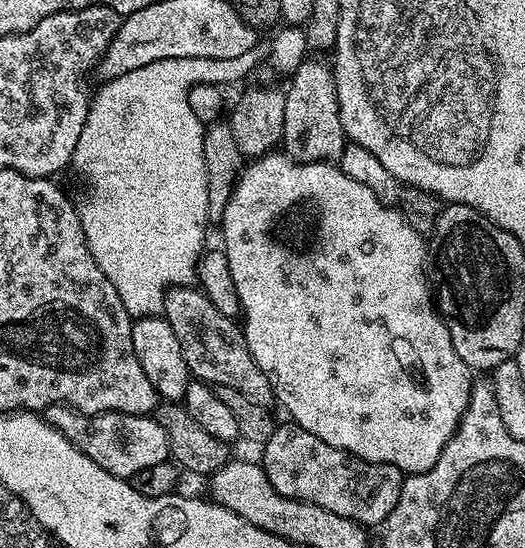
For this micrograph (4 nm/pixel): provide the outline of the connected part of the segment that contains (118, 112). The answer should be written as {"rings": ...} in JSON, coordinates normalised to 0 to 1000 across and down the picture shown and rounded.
{"rings":[[[486,95],[453,100],[453,108],[309,108],[301,115],[278,115],[278,122],[263,122],[263,130],[240,130],[240,137],[225,137],[213,148],[192,153],[190,172],[173,179],[164,210],[164,232],[156,232],[156,248],[149,254],[149,268],[141,268],[135,307],[147,308],[168,328],[168,369],[152,381],[152,405],[164,429],[164,443],[171,451],[171,465],[194,487],[202,509],[217,516],[217,531],[225,531],[225,546],[240,560],[244,573],[255,580],[295,578],[312,569],[312,538],[324,524],[358,524],[375,511],[377,485],[390,460],[389,431],[396,425],[396,336],[392,334],[392,290],[389,288],[390,223],[379,221],[358,186],[358,170],[371,155],[417,155],[436,159],[457,148],[488,119]]]}

